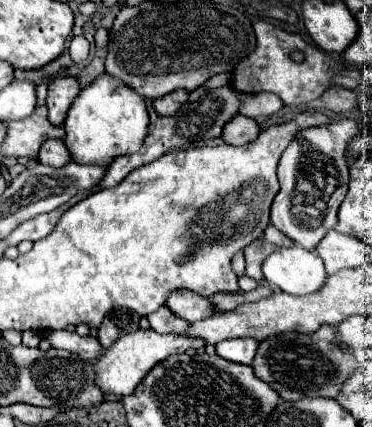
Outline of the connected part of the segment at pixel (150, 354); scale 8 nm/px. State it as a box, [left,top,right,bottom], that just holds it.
[93,328,205,398]

